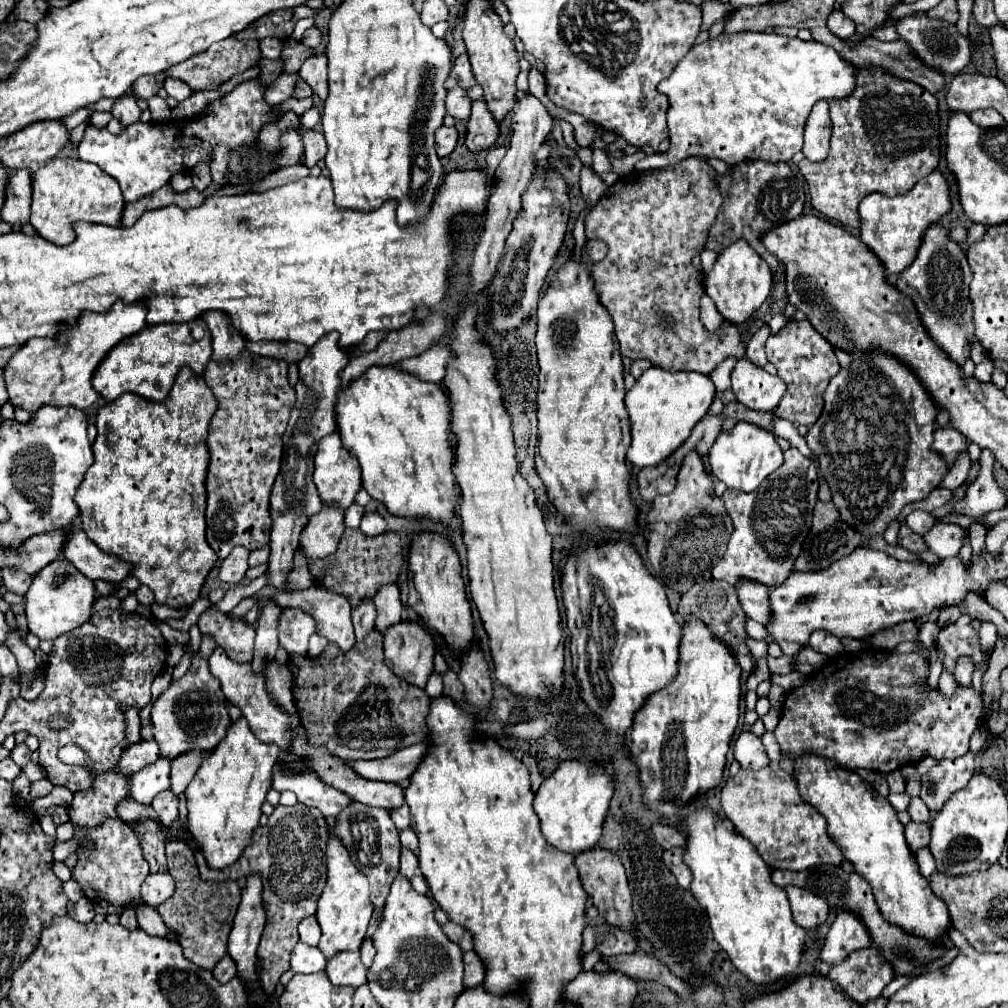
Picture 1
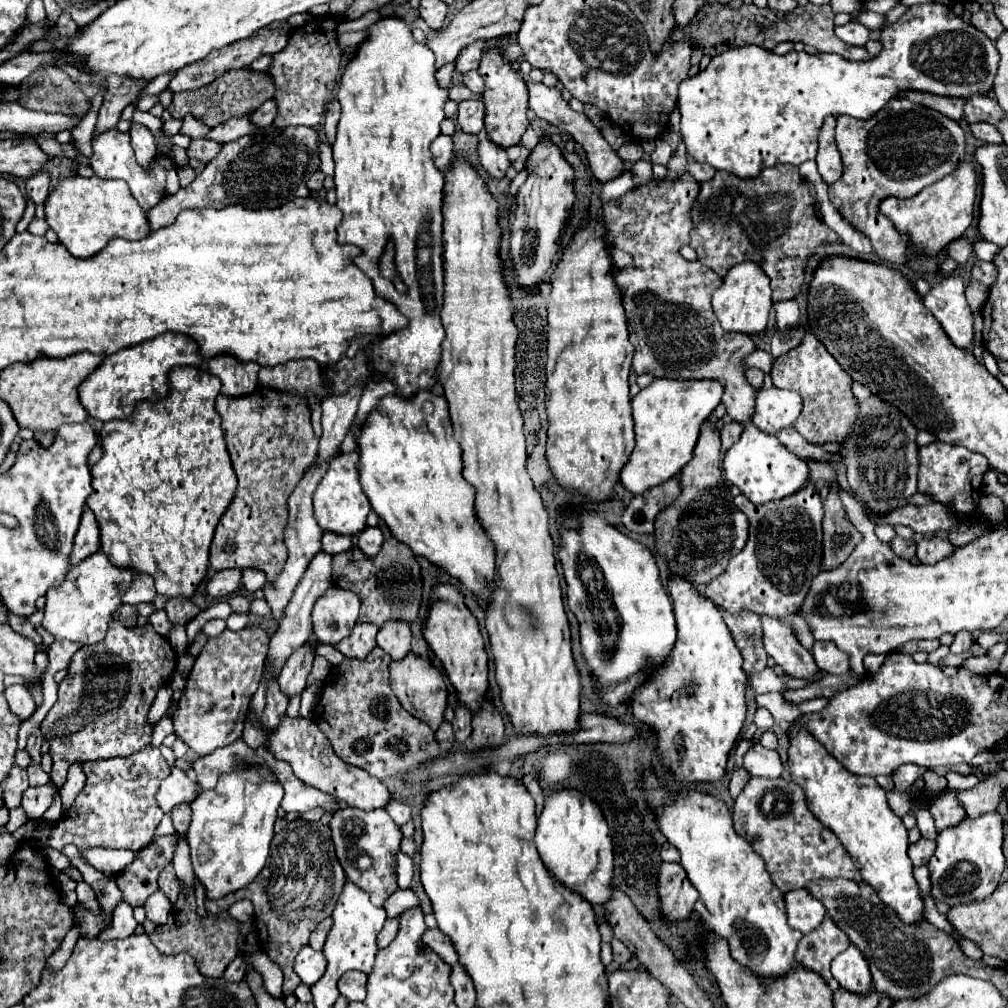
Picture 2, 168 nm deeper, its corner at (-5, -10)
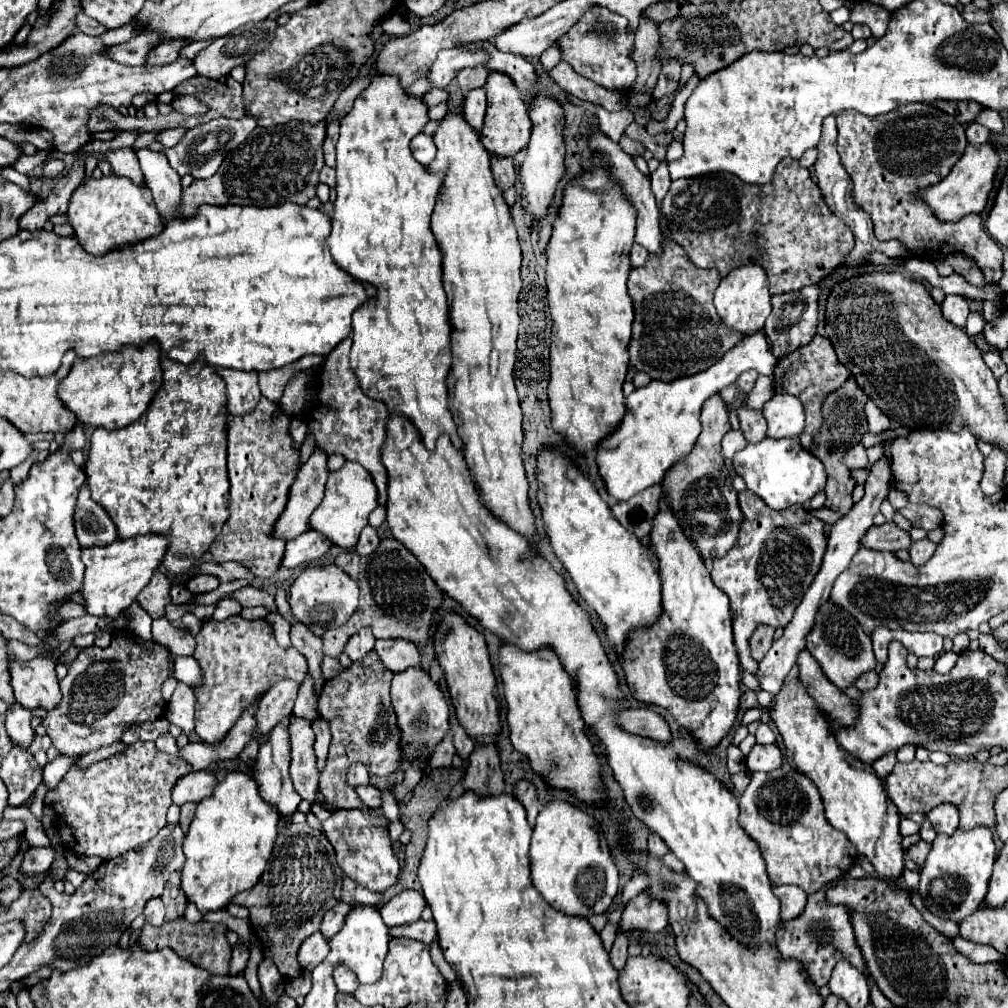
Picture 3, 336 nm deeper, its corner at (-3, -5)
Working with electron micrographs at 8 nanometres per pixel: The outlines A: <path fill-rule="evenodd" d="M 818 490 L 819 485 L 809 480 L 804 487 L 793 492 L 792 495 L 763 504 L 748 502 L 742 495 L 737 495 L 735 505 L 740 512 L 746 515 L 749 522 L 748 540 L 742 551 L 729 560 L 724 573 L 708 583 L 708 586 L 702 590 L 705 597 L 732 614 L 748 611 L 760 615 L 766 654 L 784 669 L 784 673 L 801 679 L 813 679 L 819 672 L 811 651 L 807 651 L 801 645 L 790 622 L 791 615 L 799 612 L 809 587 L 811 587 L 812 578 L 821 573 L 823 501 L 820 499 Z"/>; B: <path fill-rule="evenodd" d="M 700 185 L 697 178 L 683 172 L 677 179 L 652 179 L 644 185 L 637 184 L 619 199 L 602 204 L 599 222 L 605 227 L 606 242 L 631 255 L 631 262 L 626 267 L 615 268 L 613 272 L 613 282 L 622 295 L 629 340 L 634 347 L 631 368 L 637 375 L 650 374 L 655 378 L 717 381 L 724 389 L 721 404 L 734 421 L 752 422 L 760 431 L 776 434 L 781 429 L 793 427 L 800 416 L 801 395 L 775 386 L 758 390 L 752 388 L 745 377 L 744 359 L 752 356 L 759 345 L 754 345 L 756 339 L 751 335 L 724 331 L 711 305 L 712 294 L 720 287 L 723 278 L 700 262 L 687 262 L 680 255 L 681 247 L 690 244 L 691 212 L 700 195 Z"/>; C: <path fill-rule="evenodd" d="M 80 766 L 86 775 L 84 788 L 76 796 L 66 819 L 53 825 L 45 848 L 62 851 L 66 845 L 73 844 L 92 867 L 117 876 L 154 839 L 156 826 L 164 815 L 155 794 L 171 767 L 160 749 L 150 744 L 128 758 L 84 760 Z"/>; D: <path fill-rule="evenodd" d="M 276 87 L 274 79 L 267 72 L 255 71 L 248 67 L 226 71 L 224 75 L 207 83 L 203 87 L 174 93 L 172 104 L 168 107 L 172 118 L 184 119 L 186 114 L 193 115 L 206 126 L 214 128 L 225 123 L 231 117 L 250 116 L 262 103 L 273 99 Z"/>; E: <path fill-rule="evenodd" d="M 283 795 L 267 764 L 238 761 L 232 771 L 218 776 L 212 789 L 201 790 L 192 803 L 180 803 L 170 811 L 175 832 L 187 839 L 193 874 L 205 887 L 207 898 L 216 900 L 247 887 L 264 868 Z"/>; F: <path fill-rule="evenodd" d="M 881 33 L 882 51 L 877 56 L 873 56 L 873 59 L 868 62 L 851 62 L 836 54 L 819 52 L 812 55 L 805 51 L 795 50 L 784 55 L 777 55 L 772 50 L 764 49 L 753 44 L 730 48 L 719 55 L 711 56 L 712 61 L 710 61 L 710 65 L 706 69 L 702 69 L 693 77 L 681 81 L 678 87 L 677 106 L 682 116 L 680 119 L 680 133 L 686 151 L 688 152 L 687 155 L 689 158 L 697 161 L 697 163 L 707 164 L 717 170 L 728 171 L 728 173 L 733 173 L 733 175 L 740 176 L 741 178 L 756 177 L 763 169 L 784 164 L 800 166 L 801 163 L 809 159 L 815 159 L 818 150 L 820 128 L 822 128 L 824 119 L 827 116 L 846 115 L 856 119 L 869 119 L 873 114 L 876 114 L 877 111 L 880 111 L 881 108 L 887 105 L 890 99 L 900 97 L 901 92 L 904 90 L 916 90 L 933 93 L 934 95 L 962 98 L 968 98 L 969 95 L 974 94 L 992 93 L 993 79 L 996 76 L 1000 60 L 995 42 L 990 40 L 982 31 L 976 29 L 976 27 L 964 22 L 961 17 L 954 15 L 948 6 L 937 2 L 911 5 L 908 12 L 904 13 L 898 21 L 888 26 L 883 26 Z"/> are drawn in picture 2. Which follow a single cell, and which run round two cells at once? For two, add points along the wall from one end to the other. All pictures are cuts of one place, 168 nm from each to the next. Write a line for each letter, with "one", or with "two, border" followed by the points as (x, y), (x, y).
A: two, border (760, 616), (767, 614), (789, 620)
B: two, border (757, 390), (754, 393), (751, 421)
C: two, border (79, 850), (92, 846), (103, 846), (115, 849), (130, 849), (137, 852)
D: one
E: two, border (189, 804), (191, 810), (190, 822), (185, 835)
F: one

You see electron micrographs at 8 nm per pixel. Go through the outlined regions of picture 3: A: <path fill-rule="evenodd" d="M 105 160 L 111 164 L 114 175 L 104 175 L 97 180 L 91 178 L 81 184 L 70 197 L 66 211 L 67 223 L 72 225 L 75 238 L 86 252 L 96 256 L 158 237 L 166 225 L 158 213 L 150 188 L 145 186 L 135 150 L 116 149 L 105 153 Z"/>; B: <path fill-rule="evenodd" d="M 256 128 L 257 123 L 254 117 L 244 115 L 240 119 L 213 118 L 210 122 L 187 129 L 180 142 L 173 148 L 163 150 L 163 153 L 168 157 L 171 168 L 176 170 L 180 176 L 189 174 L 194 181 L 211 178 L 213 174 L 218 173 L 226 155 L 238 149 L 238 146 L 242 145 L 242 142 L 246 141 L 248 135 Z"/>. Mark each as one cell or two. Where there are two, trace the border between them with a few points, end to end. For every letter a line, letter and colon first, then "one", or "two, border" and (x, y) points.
A: two, border (114, 174), (124, 175), (135, 183), (144, 185)
B: one

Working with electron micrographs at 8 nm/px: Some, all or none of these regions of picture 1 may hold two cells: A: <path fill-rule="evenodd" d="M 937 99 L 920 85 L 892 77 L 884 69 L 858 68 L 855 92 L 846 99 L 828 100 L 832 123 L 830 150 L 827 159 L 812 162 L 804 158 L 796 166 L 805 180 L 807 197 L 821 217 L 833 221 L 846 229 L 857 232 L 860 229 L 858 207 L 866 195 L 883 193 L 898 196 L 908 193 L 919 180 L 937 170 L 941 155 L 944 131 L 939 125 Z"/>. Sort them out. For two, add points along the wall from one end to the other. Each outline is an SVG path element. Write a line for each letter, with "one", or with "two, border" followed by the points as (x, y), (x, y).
A: one

